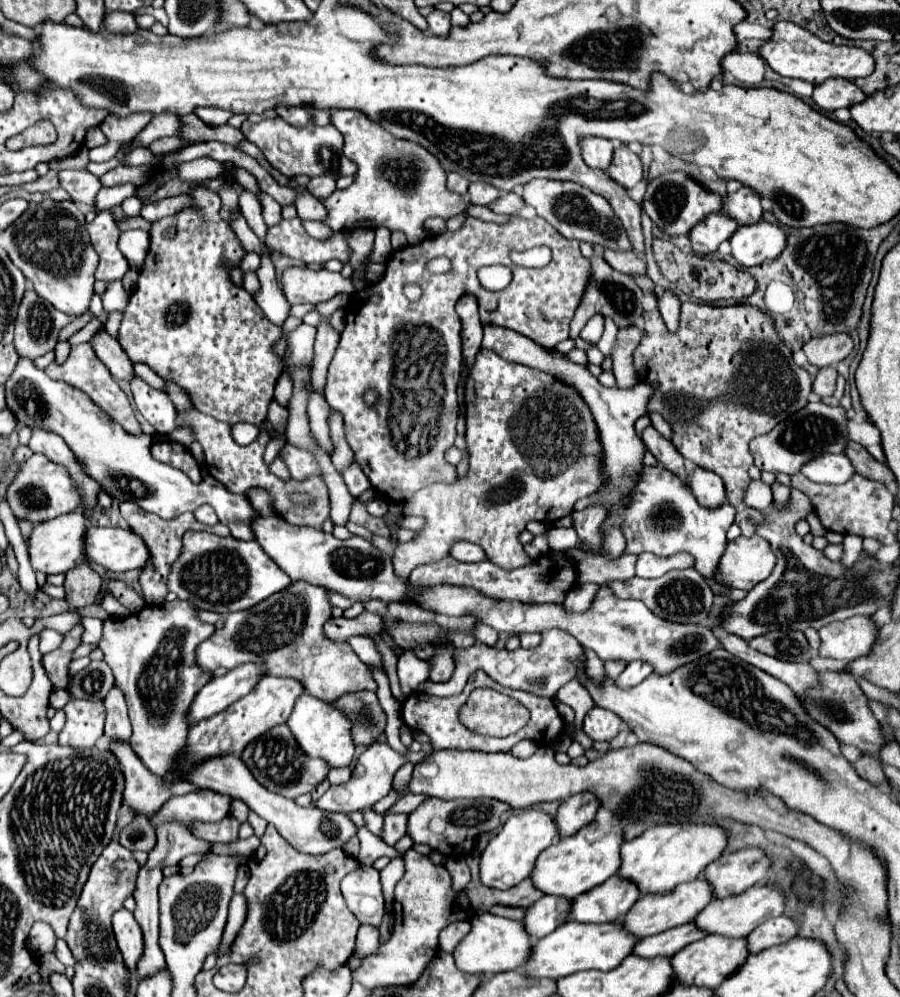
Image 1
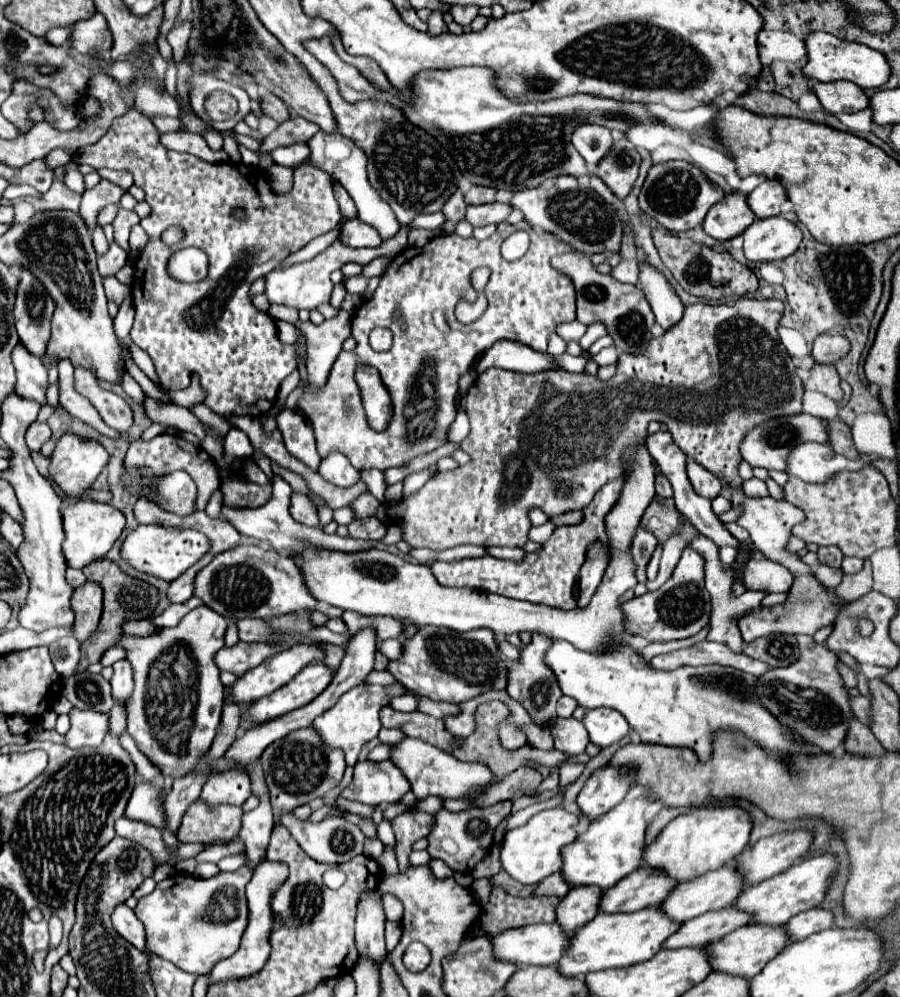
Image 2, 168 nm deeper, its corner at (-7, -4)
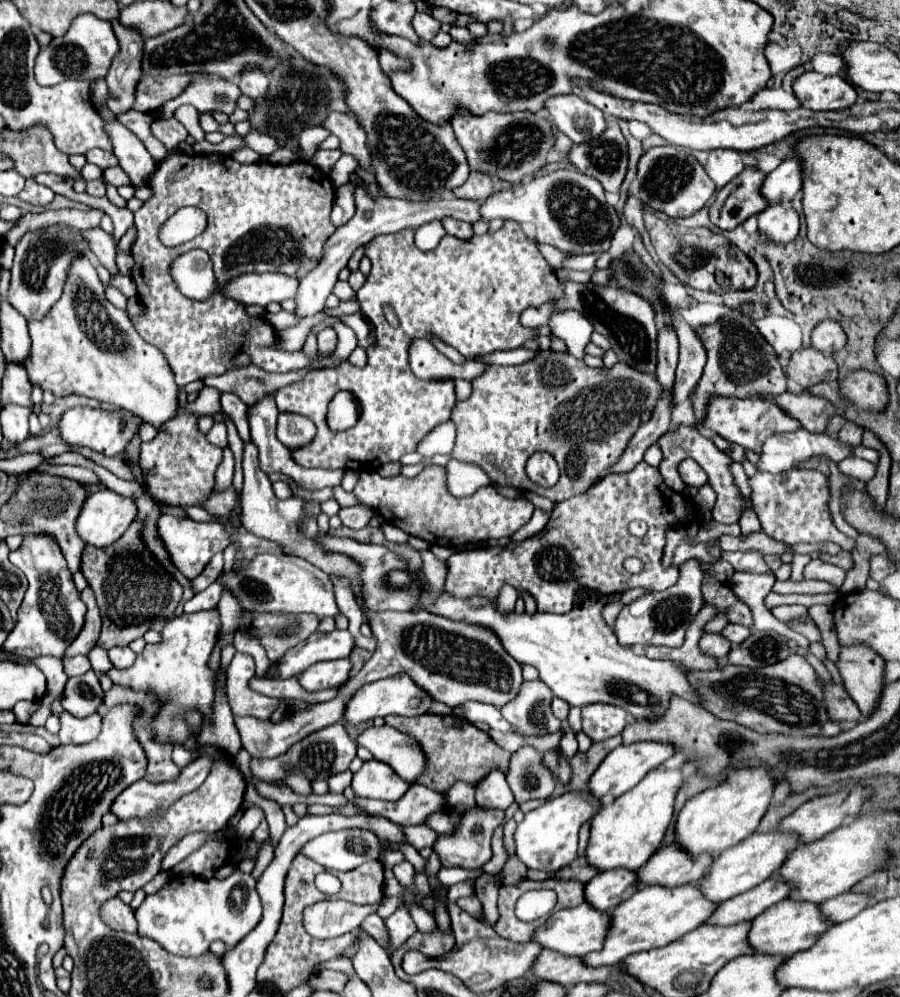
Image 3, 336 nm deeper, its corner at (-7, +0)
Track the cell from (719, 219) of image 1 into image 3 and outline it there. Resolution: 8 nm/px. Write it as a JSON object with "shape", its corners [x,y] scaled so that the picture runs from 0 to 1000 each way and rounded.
{"shape":[[[828,168],[814,182],[810,182],[788,208],[788,220],[799,230],[817,230],[834,216],[846,214],[852,208],[852,200],[846,196],[850,174],[841,168]]]}

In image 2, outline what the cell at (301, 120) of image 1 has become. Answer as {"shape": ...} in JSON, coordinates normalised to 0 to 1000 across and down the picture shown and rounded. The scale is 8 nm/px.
{"shape":[[[306,95],[292,97],[290,99],[290,109],[292,109],[294,115],[303,117],[308,123],[314,123],[314,121],[321,121],[323,119],[323,113],[321,113],[319,105],[310,97],[306,97]]]}

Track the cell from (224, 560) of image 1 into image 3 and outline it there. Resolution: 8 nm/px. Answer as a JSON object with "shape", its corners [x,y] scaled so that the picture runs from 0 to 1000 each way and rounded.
{"shape":[[[288,555],[288,561],[279,561],[270,565],[268,575],[252,575],[243,581],[250,589],[257,591],[261,599],[266,599],[268,609],[279,615],[348,615],[352,619],[372,619],[377,609],[370,597],[370,583],[363,575],[354,573],[346,565],[323,557],[303,557]]]}

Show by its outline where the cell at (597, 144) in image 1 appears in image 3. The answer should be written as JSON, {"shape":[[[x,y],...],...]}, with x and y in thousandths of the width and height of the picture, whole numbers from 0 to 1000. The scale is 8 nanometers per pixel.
{"shape":[[[639,93],[617,95],[614,99],[608,99],[606,111],[610,113],[610,119],[637,143],[648,143],[659,137],[666,137],[674,125],[670,113]]]}

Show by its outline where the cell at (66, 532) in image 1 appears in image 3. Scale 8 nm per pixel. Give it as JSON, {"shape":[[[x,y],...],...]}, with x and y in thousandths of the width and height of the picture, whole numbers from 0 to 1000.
{"shape":[[[110,490],[99,496],[86,521],[86,535],[106,549],[128,545],[152,519],[148,501],[137,498],[123,490]]]}

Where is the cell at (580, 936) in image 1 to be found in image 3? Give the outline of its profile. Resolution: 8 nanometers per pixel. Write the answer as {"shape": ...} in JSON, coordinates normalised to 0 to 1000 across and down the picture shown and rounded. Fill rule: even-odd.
{"shape":[[[761,886],[746,892],[732,888],[717,888],[701,902],[683,910],[683,914],[679,916],[679,932],[672,942],[672,950],[668,954],[654,956],[650,960],[650,966],[657,970],[683,968],[703,956],[737,950],[781,928],[792,918],[794,912],[797,906],[781,902],[781,896],[777,894],[774,886]],[[654,964],[677,964],[677,966],[654,966]]]}

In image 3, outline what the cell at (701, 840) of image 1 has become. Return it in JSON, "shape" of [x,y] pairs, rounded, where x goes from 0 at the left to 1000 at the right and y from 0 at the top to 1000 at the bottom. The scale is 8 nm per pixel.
{"shape":[[[819,769],[810,771],[808,779],[801,787],[788,789],[781,795],[768,799],[754,819],[752,819],[752,831],[750,831],[750,844],[759,848],[766,856],[790,856],[799,858],[801,854],[823,846],[828,840],[832,840],[846,819],[850,817],[857,797],[861,793],[861,783],[854,771],[850,769]]]}

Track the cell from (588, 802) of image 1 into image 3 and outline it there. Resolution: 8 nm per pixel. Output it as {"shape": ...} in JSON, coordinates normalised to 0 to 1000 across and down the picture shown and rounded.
{"shape":[[[710,743],[703,747],[688,747],[686,751],[681,751],[670,765],[666,767],[666,771],[659,775],[657,785],[654,785],[654,795],[661,797],[663,801],[679,795],[681,799],[692,797],[694,793],[699,793],[701,789],[706,789],[723,771],[732,769],[739,761],[743,761],[746,757],[750,757],[752,749],[743,747],[743,745],[728,745],[728,743]]]}

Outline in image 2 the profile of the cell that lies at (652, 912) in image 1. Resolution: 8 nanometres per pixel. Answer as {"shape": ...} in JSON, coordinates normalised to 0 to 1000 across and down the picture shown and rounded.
{"shape":[[[806,868],[797,874],[788,874],[770,884],[763,884],[763,886],[754,886],[746,896],[743,900],[732,908],[734,914],[739,914],[739,918],[750,924],[750,926],[761,926],[766,922],[772,922],[781,916],[788,916],[788,914],[799,914],[799,912],[806,912],[806,910],[812,910],[812,906],[817,906],[819,898],[823,896],[826,888],[823,888],[823,880],[819,876],[819,872],[814,868]]]}

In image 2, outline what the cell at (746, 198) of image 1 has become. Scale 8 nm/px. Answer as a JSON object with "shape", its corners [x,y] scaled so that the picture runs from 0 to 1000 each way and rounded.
{"shape":[[[848,182],[837,194],[830,196],[830,206],[843,220],[850,220],[866,216],[866,208],[872,200],[872,192],[866,188],[866,184]]]}

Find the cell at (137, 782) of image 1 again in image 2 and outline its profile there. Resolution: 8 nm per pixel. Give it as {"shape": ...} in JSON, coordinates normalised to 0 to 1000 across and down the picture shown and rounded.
{"shape":[[[128,703],[126,711],[123,711],[123,715],[121,715],[121,729],[123,729],[123,733],[128,733],[130,739],[134,739],[137,733],[141,731],[141,729],[139,729],[139,721],[141,721],[141,719],[139,719],[139,709]]]}

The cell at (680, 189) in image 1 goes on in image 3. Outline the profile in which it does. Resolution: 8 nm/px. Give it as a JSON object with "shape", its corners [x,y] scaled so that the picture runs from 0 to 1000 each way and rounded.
{"shape":[[[748,145],[719,149],[708,165],[708,184],[710,184],[710,200],[723,210],[737,212],[743,218],[766,218],[783,208],[783,204],[794,194],[794,184],[783,174],[781,165],[759,149]]]}

